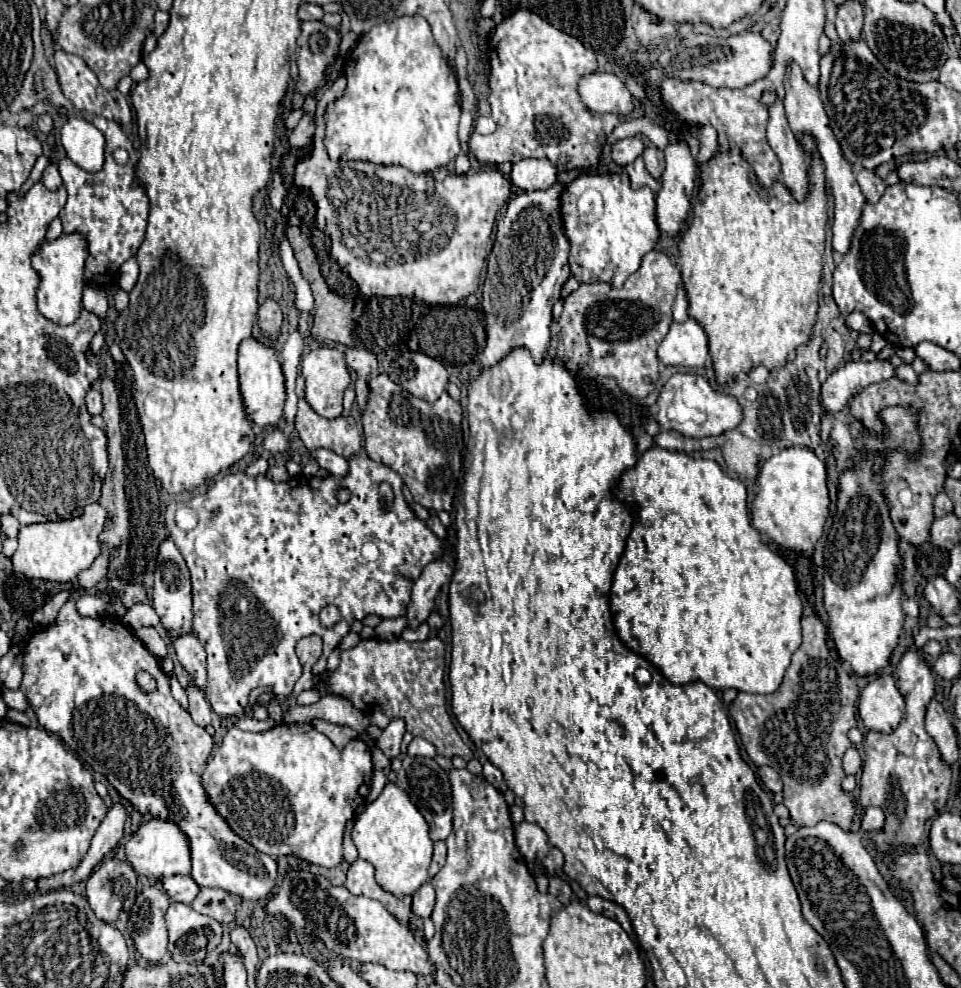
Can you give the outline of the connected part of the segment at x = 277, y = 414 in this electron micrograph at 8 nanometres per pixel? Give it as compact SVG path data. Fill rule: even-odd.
M247 338L239 344L239 380L241 380L241 394L245 398L247 416L259 426L273 426L283 416L285 404L285 376L281 370L279 354L273 344Z

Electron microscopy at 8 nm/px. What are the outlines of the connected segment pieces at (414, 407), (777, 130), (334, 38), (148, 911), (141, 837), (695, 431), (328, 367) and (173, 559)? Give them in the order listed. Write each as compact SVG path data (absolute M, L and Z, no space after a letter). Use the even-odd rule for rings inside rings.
M373 374L369 380L369 400L361 414L365 450L371 460L383 462L401 474L417 504L437 512L451 512L463 466L463 454L459 450L463 448L461 418L461 404L447 392L443 392L435 404L429 404L403 392L403 388L391 382L387 374ZM443 424L447 426L447 432Z
M771 92L763 94L763 104L769 106L767 140L781 160L783 182L789 188L789 192L795 196L795 200L803 202L809 194L807 158L805 158L799 142L795 140L795 134L791 132L789 122L785 118L783 104L775 98L775 94L771 94Z
M301 22L301 36L297 40L297 66L299 76L295 90L303 96L315 92L323 82L327 66L335 62L339 48L337 30L323 22Z
M153 884L137 896L137 902L129 914L127 934L137 952L149 964L159 964L167 958L167 926L163 922L163 914L169 904L171 900L163 894L163 888Z
M151 818L139 826L139 830L125 844L125 854L133 870L141 876L147 876L151 882L191 872L191 858L185 834L171 822L159 822L159 818Z
M691 372L673 374L663 386L663 390L657 398L657 406L659 406L657 422L661 424L661 428L681 432L683 436L689 436L689 438L719 436L727 430L737 428L737 424L743 418L743 410L733 396L713 390L711 384L703 376L691 374Z
M321 346L321 348L311 350L301 360L301 376L305 378L305 400L309 402L309 406L323 418L341 416L341 412L343 412L343 406L341 406L343 390L351 382L343 352L339 352L337 348L329 348L329 346Z
M167 538L157 556L157 568L155 568L155 586L153 586L153 608L157 610L161 624L165 626L167 634L171 638L191 634L193 632L193 612L191 612L191 580L189 580L189 570L179 554L177 546Z

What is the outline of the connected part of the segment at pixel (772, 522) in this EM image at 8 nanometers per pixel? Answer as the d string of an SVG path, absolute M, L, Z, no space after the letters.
M791 446L771 456L761 466L759 492L751 506L751 524L757 532L769 536L775 544L793 552L811 552L823 534L829 514L829 490L825 464L807 448Z

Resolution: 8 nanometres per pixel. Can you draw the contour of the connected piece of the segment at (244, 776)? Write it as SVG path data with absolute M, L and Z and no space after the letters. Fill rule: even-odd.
M279 724L267 732L243 732L233 726L213 750L203 772L203 786L207 786L211 802L215 802L235 834L251 842L259 852L273 858L295 854L311 864L333 868L343 858L345 824L353 818L355 808L366 801L371 776L371 750L357 738L345 748L337 748L311 724Z

